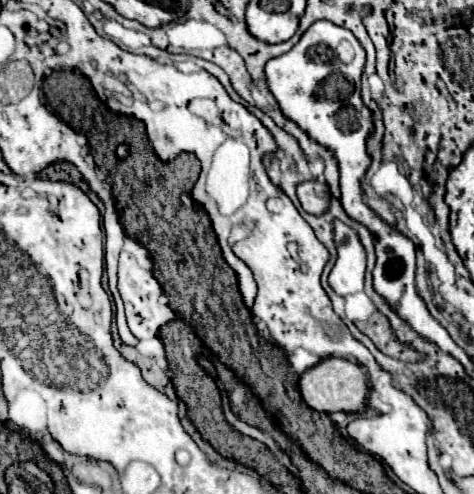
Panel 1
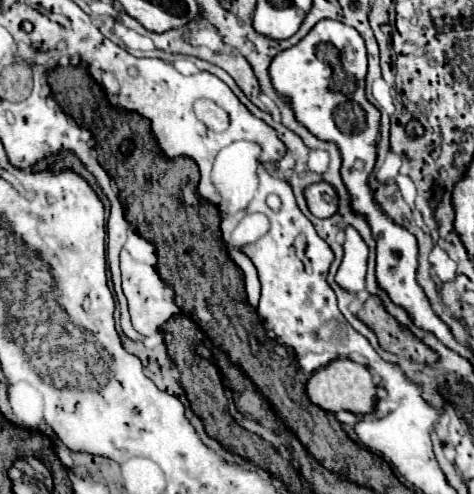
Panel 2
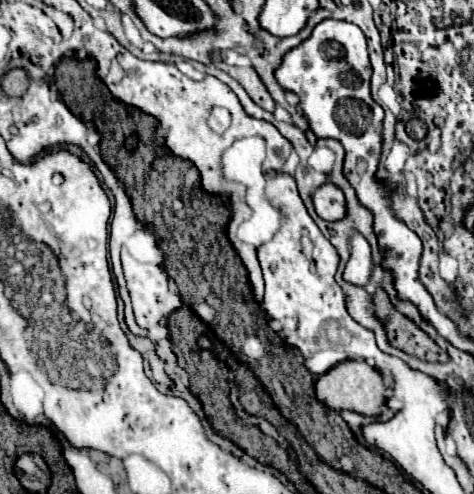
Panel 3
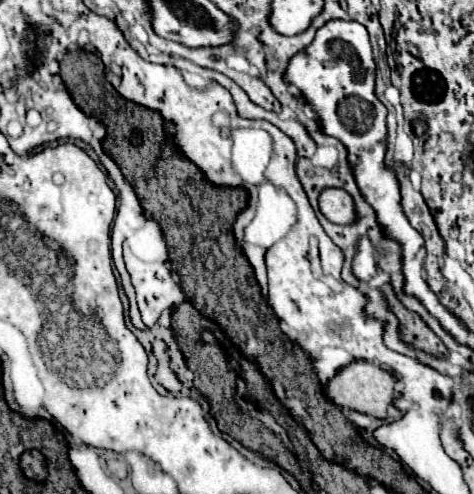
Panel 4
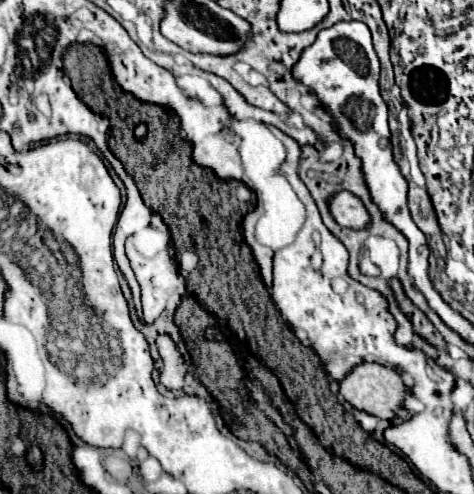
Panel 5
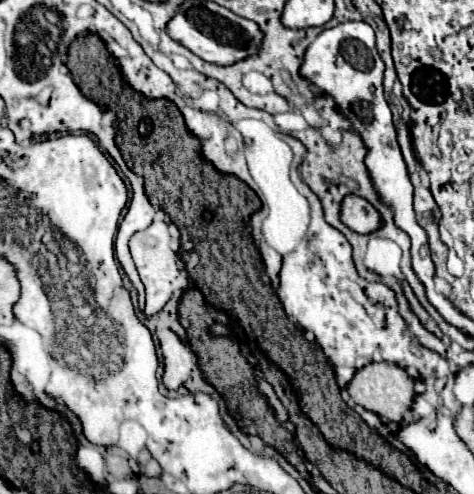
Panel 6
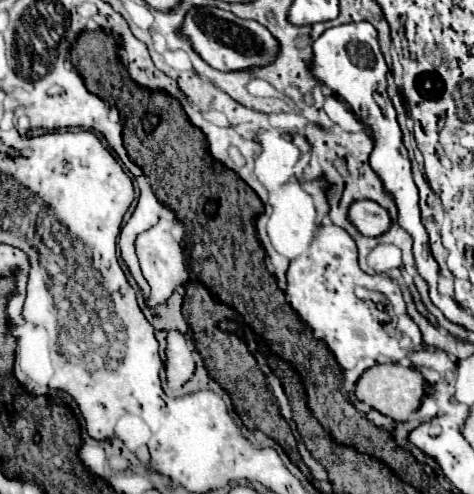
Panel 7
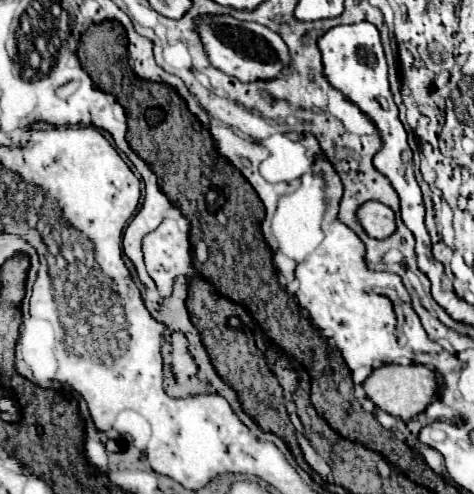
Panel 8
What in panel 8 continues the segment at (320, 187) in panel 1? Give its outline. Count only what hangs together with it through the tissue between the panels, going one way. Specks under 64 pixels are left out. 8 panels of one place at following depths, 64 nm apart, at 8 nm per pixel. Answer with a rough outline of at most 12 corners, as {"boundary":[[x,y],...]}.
{"boundary":[[364,202],[356,212],[372,238],[388,238],[394,212],[380,202]]}

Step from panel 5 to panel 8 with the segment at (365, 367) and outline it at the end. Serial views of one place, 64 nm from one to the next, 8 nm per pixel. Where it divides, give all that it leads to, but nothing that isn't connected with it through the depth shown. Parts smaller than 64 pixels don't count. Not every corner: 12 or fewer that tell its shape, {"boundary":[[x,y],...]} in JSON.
{"boundary":[[384,364],[364,380],[366,398],[410,420],[436,400],[434,372]]}

